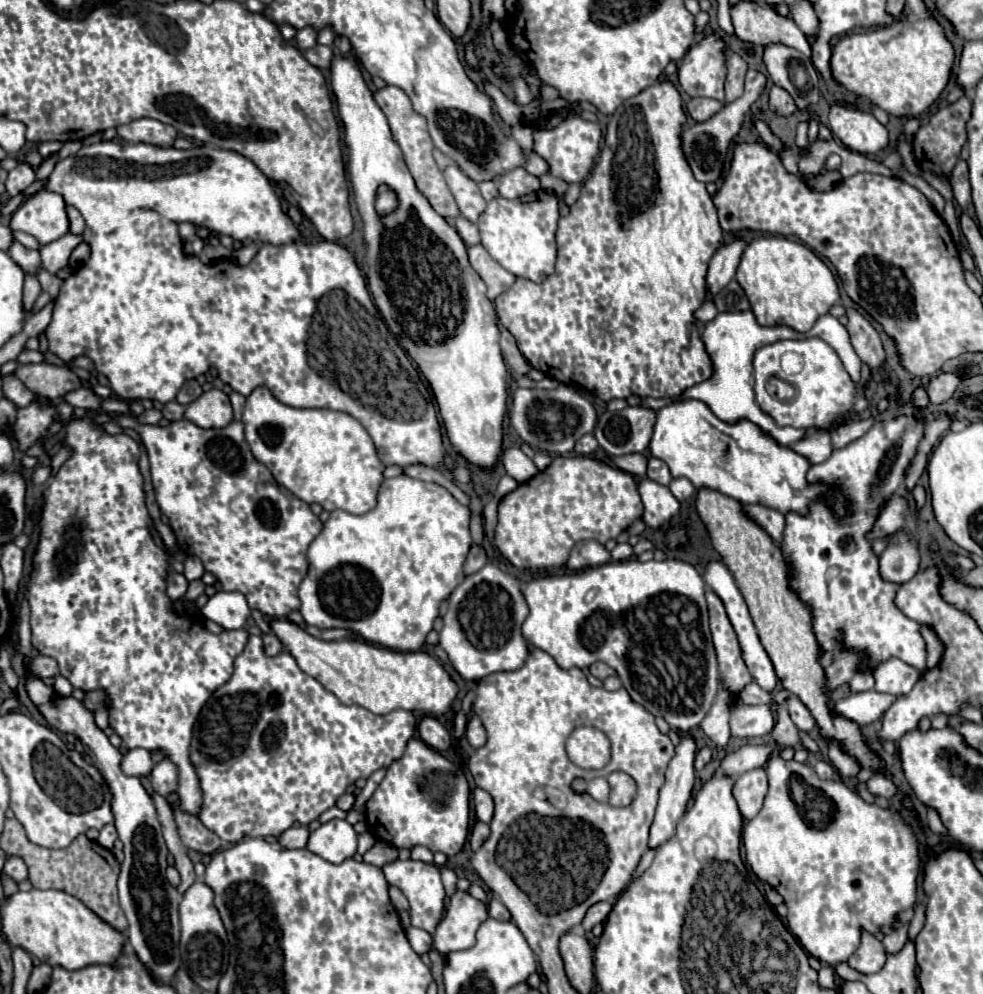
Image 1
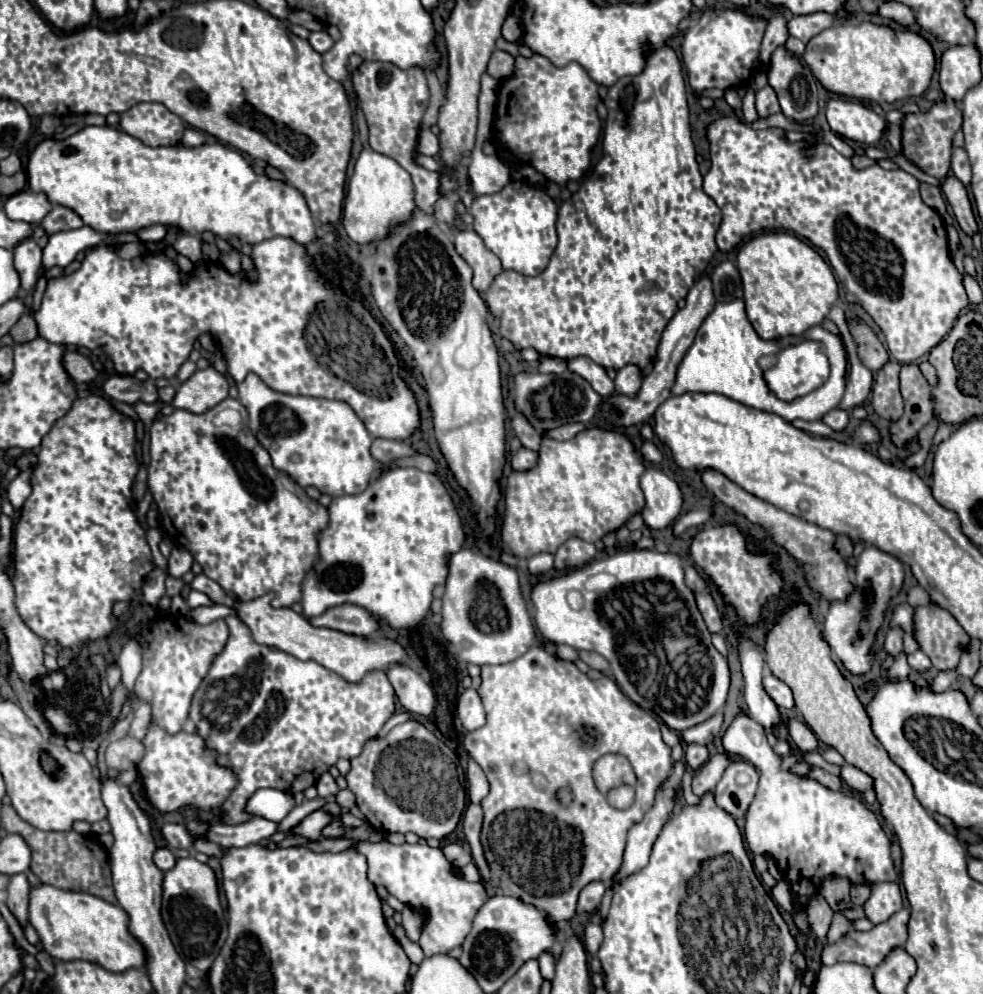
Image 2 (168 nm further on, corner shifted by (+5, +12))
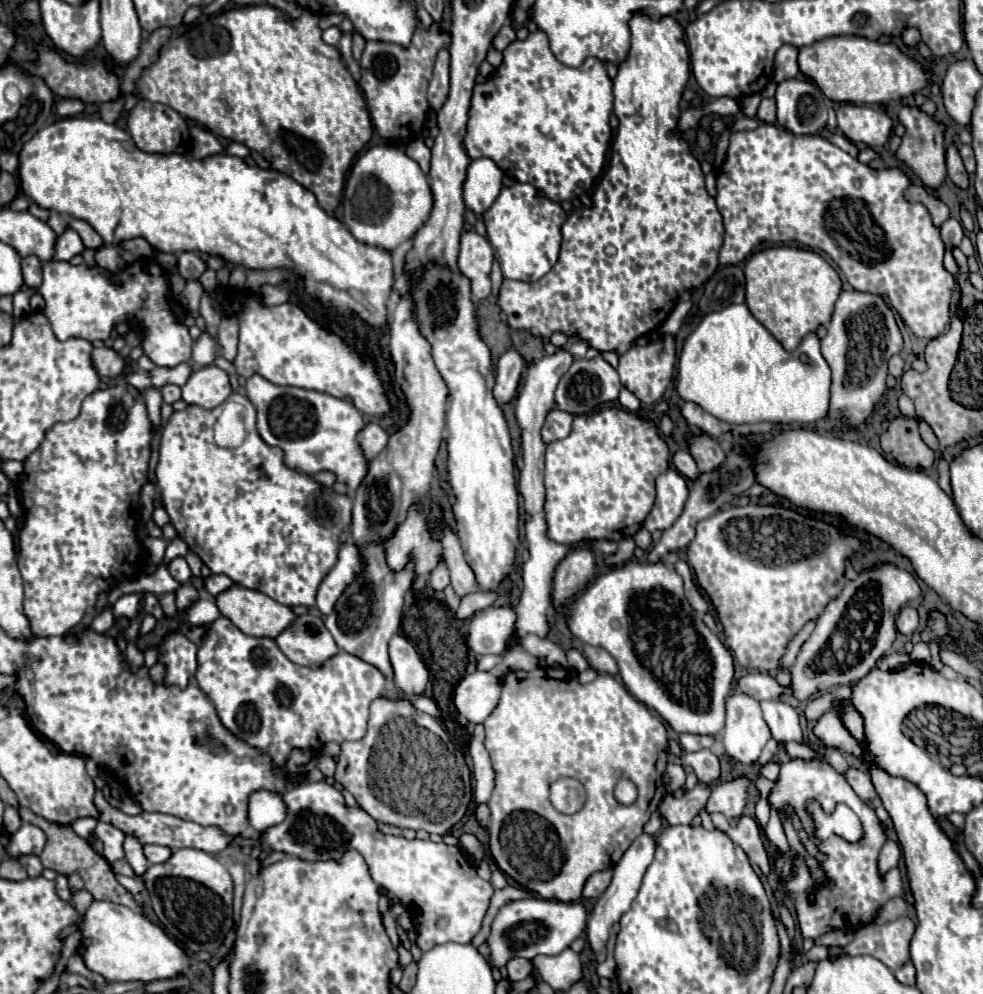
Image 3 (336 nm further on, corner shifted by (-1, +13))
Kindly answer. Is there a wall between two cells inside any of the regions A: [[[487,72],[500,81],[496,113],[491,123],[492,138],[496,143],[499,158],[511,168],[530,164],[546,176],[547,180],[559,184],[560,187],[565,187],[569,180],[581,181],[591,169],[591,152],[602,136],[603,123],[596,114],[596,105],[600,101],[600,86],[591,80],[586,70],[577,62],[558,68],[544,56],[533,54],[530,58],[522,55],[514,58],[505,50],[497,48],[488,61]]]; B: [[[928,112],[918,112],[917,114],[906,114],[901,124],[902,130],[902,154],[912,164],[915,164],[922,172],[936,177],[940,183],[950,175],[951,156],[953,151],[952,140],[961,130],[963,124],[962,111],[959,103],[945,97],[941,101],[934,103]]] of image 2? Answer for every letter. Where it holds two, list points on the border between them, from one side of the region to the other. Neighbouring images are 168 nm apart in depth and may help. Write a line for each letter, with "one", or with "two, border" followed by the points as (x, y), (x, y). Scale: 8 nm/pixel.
A: two, border (515, 58), (513, 74), (500, 81)
B: one

